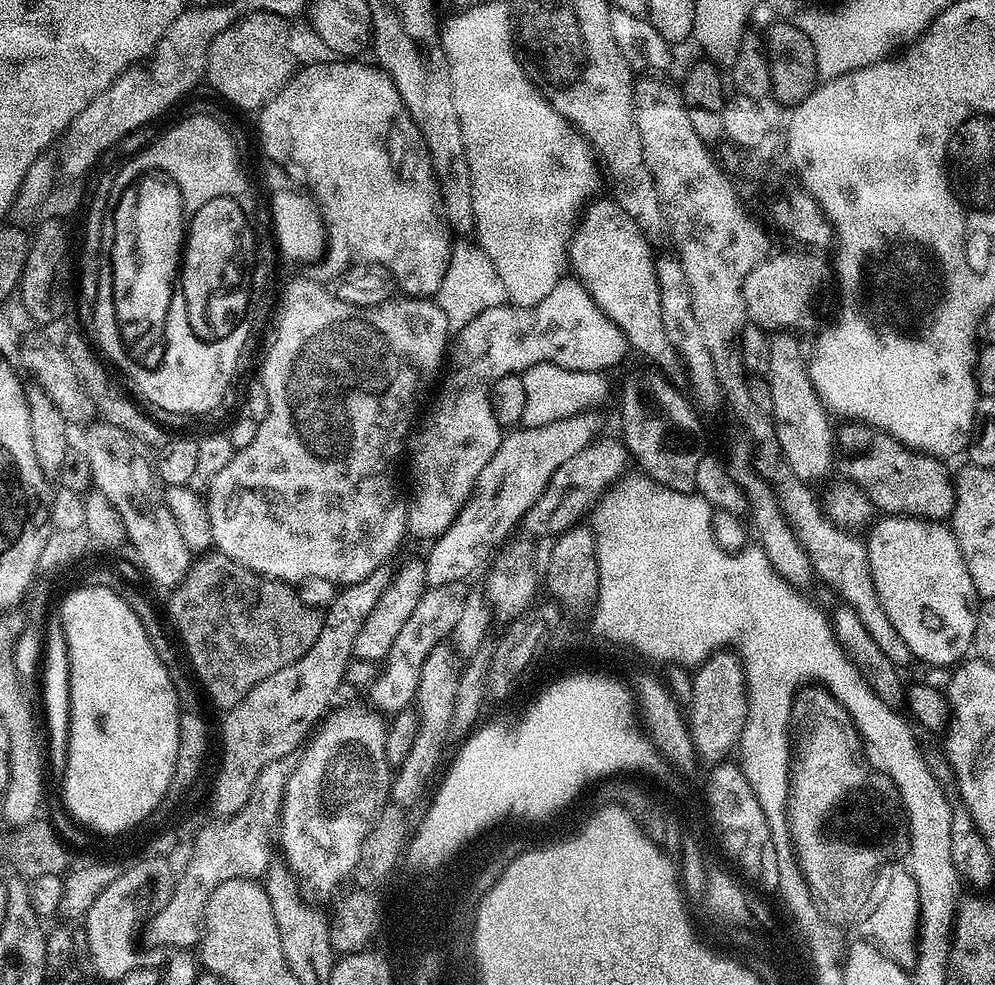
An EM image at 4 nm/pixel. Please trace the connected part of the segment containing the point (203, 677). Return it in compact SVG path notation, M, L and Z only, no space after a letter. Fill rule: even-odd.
M209 550L193 559L183 582L171 589L169 596L172 597L168 600L168 612L188 651L188 660L196 671L195 679L198 684L200 679L205 694L220 710L242 702L242 698L246 698L262 678L270 678L270 674L282 670L282 666L290 666L290 662L298 662L298 658L314 646L318 630L322 630L324 625L323 615L317 609L304 605L287 583L257 576L218 550Z

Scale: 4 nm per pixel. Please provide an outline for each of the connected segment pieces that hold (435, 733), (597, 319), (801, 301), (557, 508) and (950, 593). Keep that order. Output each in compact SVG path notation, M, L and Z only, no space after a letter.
M447 643L434 646L422 662L422 674L418 682L414 707L420 718L418 738L414 738L414 746L406 756L406 762L398 765L392 781L391 799L401 806L409 806L415 802L426 784L428 775L435 770L440 754L448 740L450 718L454 712L454 690L456 689L456 672L452 670L453 651Z
M579 279L560 280L558 286L554 286L554 290L550 290L550 294L546 294L546 298L542 298L542 302L532 308L500 307L485 307L457 331L461 331L457 336L455 333L450 344L450 355L446 360L446 371L439 381L440 393L437 394L424 425L423 420L419 425L420 433L418 428L410 440L410 451L406 456L406 464L412 467L408 532L421 536L425 542L435 540L452 525L456 515L464 509L464 503L471 498L478 482L478 474L482 474L482 466L486 466L486 462L494 458L494 450L498 450L502 429L494 418L488 401L490 390L494 382L498 382L498 378L523 374L535 364L557 364L575 372L607 373L608 368L618 367L623 362L624 355L629 355L630 352L628 340L622 330L596 304L595 298Z
M780 252L776 257L766 258L760 264L746 274L742 282L742 298L746 306L746 314L749 321L757 324L765 330L792 330L795 324L800 324L804 320L804 315L812 308L812 299L816 296L816 291L824 284L824 279L829 279L830 268L824 265L824 260L820 256L799 256L796 252Z
M603 436L593 440L582 450L578 450L574 458L567 459L566 462L562 462L562 466L558 466L558 470L554 470L554 478L550 478L544 493L524 515L522 528L529 532L527 533L529 537L555 538L560 533L577 527L583 521L580 519L584 515L584 519L589 515L590 509L600 497L629 471L630 457L623 439L616 437L615 440L612 436Z
M885 515L880 519L884 520L873 526L872 533L866 536L866 543L874 590L882 602L882 610L886 610L886 618L894 622L894 630L898 630L902 642L910 646L917 661L925 660L923 663L928 666L952 666L963 661L976 639L978 597L951 527L935 520L919 520L916 516Z

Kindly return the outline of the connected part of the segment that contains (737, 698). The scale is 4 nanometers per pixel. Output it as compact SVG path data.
M721 650L707 657L692 676L692 698L686 705L688 732L692 736L697 757L708 766L727 761L739 745L740 735L748 721L748 700L743 668L737 657Z

